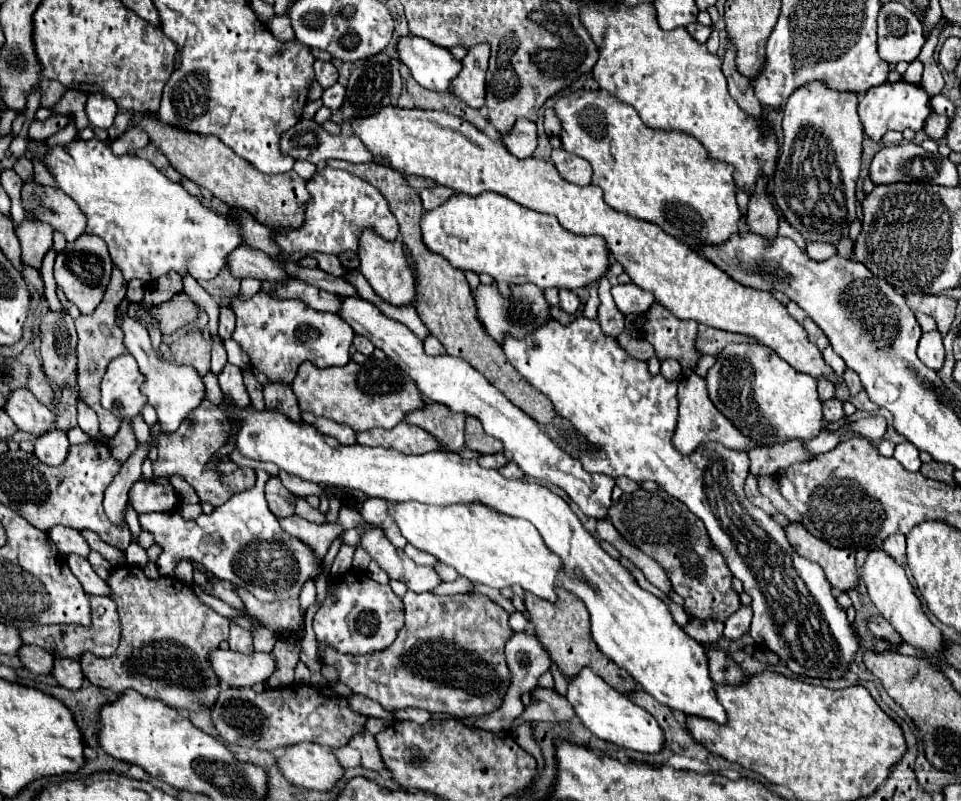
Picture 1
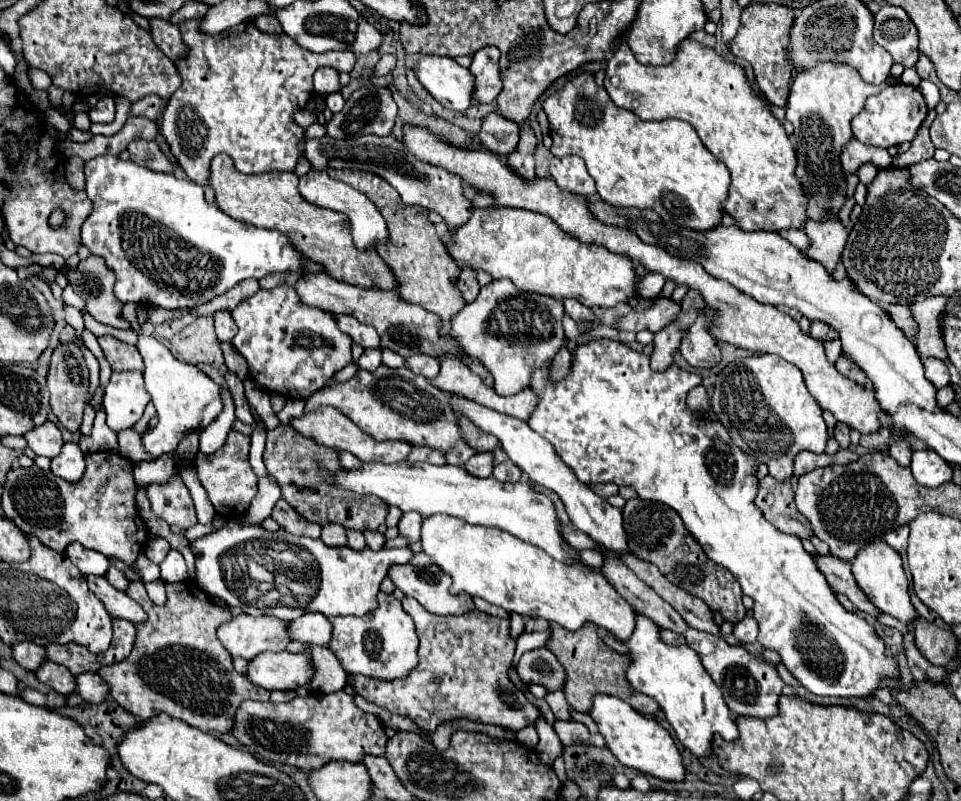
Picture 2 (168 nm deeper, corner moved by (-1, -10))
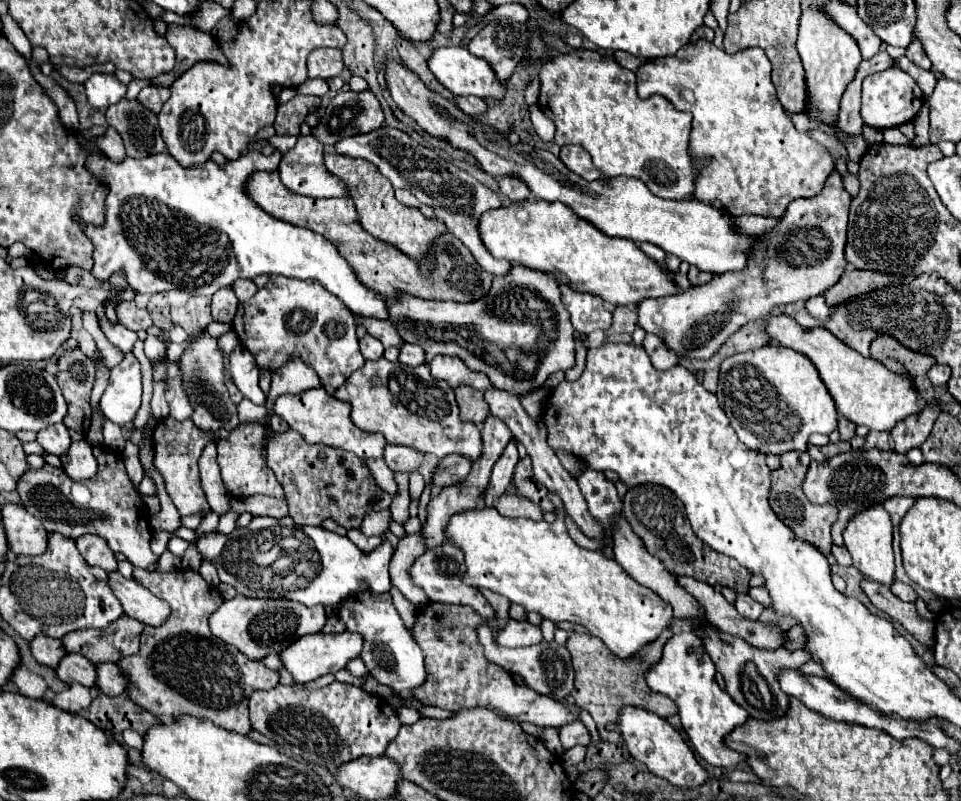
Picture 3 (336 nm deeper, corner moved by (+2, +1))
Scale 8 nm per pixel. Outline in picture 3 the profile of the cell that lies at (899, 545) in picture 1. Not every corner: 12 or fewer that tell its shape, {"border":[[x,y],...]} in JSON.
{"border":[[892,496],[884,502],[890,514],[904,516],[912,496]]}

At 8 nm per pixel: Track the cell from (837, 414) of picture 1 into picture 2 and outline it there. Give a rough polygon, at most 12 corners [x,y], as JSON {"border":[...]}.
{"border":[[835,425],[833,437],[843,449],[849,447],[849,427]]}

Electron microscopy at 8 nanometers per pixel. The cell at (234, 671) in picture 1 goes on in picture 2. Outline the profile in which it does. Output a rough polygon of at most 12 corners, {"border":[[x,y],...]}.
{"border":[[265,651],[245,677],[267,691],[311,681],[305,653]]}

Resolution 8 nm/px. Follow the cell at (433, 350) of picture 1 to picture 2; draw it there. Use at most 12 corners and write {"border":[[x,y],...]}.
{"border":[[431,355],[407,359],[413,373],[433,381],[439,375],[439,361]]}

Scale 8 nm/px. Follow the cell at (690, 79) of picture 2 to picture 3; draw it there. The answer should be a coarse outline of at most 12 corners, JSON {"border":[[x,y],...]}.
{"border":[[762,48],[636,72],[692,112],[692,198],[780,218],[836,170]]}

